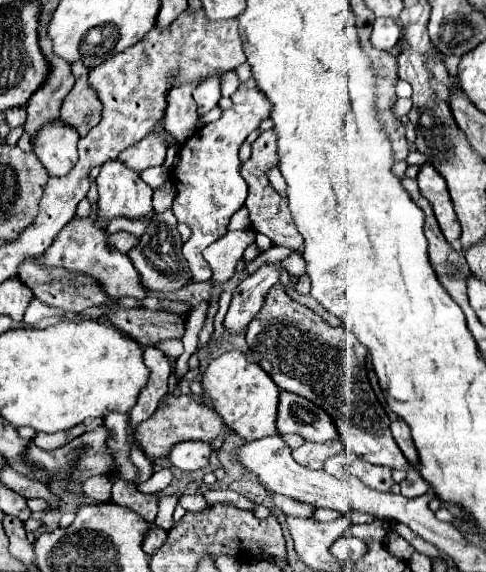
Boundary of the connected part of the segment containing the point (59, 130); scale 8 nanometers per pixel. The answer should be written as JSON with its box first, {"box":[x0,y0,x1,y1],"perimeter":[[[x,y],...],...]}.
{"box":[33,120,79,176],"perimeter":[[[51,120],[35,136],[33,152],[51,176],[63,176],[77,162],[79,134],[63,120]]]}

